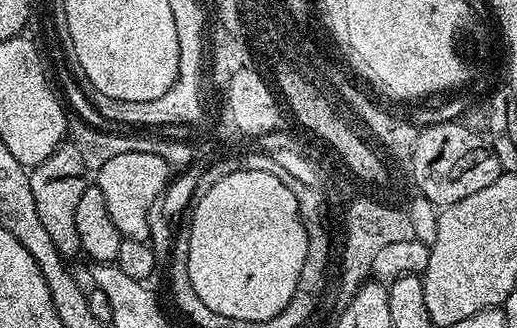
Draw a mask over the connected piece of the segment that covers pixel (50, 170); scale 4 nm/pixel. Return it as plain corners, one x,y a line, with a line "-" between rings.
63,143
44,162
29,169
32,199
36,201
36,214
40,214
40,223
48,230
48,238
64,258
78,256
80,252
80,234
76,234
76,206
88,187
88,169
84,154
80,154
77,144

